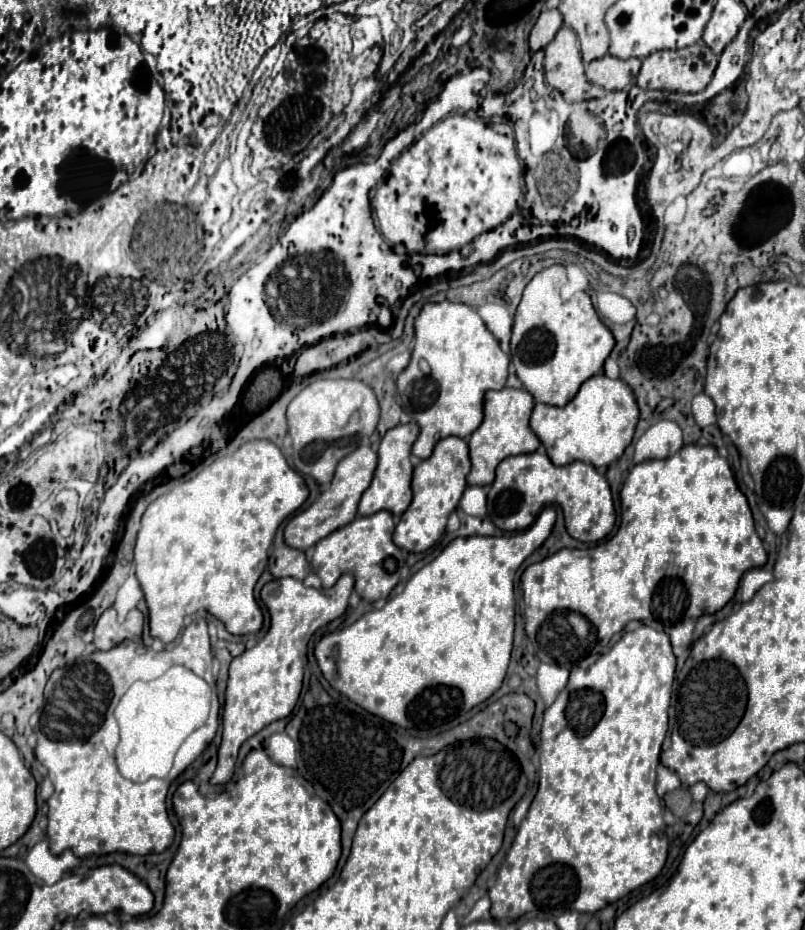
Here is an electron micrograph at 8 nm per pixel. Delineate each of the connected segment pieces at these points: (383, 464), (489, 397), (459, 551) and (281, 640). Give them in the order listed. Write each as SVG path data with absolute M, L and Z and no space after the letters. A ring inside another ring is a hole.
M411 421L407 425L397 425L397 427L393 427L385 433L385 437L381 439L379 451L377 451L379 461L377 461L373 481L371 481L371 485L367 487L367 491L363 493L363 497L359 501L359 515L373 515L381 509L389 511L393 517L401 517L405 513L405 509L411 503L413 465L411 465L409 457L411 457L411 447L413 447L417 435L419 435L419 425L415 421Z
M503 387L499 391L485 393L485 419L477 431L471 433L469 439L469 453L471 453L471 473L467 475L469 485L487 487L493 483L495 467L509 455L533 453L539 449L541 441L529 427L529 415L533 411L533 395L525 389L511 389Z
M545 507L527 531L453 539L439 557L407 581L401 595L391 591L387 599L373 601L369 613L353 625L325 635L315 645L315 657L325 679L365 711L405 729L445 725L483 703L501 687L509 666L515 630L515 574L521 563L549 537L553 523L555 509Z
M345 573L331 589L305 587L299 579L273 579L261 589L261 601L271 615L267 635L253 647L235 657L229 666L229 681L223 707L223 741L219 747L219 763L210 783L223 785L233 777L239 747L259 733L265 725L291 715L303 685L303 667L307 659L307 643L311 635L341 617L354 588L354 577Z

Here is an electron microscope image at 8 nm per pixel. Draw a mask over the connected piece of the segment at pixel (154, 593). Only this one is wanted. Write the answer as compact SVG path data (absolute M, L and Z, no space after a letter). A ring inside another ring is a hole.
M257 439L241 445L235 453L217 459L193 479L179 483L149 503L137 533L135 575L149 605L151 637L159 637L163 643L175 641L185 617L199 609L205 609L223 621L233 635L257 633L263 625L263 615L255 601L253 587L267 565L269 547L277 527L305 503L307 495L309 489L303 477L287 465L281 449L273 441Z

